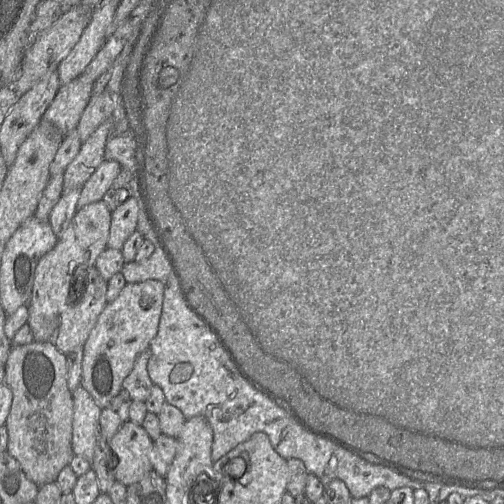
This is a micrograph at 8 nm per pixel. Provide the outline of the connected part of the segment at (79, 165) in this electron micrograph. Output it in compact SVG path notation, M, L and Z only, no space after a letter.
M112 118L106 119L81 144L80 151L64 172L62 195L82 189L92 174L105 160L105 147L108 136L113 130Z

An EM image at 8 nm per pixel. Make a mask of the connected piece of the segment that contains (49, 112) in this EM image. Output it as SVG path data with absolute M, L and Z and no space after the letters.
M79 76L62 85L46 109L42 121L53 125L63 136L76 129L93 92L94 82Z

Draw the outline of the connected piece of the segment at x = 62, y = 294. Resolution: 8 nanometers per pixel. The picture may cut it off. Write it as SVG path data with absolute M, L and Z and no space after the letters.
M103 200L79 209L67 230L58 238L55 248L40 259L36 267L32 299L28 305L28 324L35 342L55 344L61 326L61 314L70 307L72 286L74 284L78 288L80 279L88 278L86 272L81 272L75 282L76 270L79 271L79 267L95 266L97 258L108 247L111 218L112 212Z

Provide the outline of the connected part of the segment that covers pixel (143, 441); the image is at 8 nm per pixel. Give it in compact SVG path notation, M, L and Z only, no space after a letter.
M127 421L108 441L117 457L116 481L129 486L142 480L153 470L151 451L154 441L141 426Z

